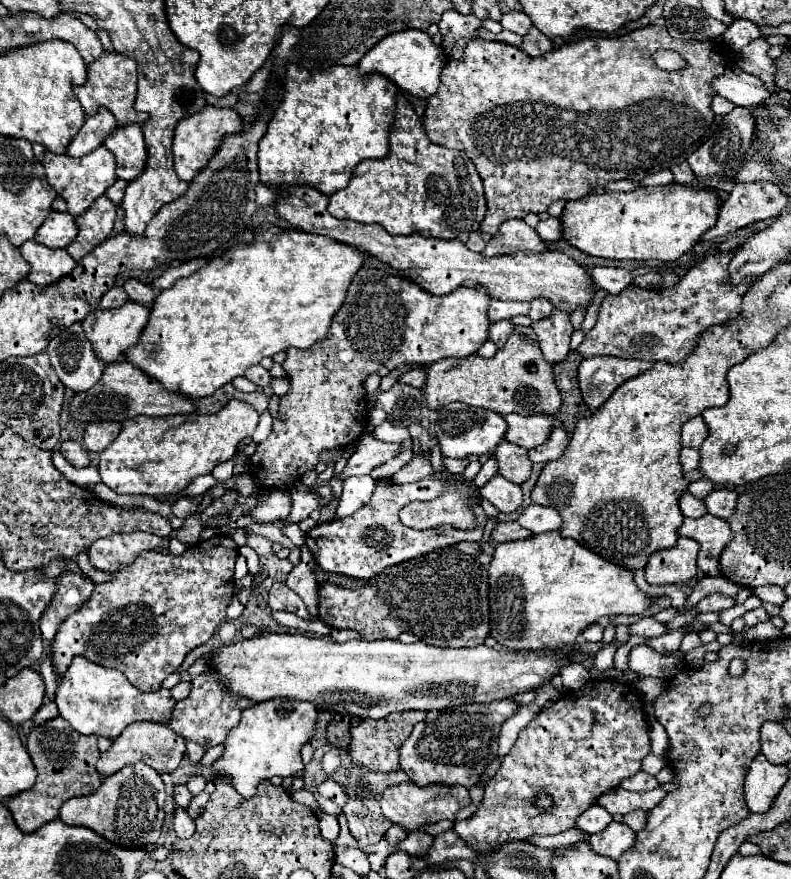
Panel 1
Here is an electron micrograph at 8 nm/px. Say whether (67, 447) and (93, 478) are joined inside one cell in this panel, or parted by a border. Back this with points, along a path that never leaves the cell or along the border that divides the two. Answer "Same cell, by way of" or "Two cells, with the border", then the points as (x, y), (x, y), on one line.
Two cells, with the border (58, 449), (68, 460), (68, 463), (78, 469), (91, 465)

